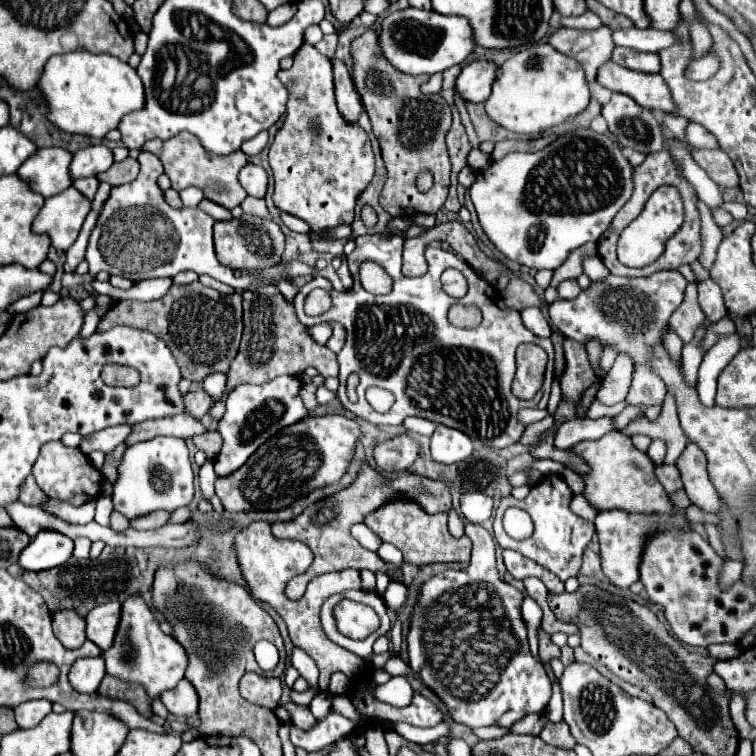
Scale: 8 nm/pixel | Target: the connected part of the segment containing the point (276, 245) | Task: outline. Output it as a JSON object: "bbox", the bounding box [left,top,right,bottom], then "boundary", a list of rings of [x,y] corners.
{"bbox":[213,215,285,269],"boundary":[[[241,215],[239,219],[219,221],[213,227],[215,231],[215,253],[217,259],[231,269],[265,269],[277,265],[283,255],[285,237],[277,223],[263,217]]]}

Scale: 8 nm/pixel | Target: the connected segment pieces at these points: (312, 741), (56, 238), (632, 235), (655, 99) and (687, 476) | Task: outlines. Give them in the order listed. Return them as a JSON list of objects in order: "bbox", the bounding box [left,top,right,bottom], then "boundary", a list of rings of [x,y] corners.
[{"bbox":[285,707,365,751],"boundary":[[[333,707],[329,709],[329,713],[323,719],[317,719],[317,723],[307,731],[295,727],[295,723],[291,723],[291,721],[285,721],[285,725],[291,727],[291,743],[295,747],[303,747],[305,751],[319,751],[355,731],[359,731],[361,727],[365,727],[361,723],[355,723],[355,721],[343,717]]]},{"bbox":[33,187,89,251],"boundary":[[[73,187],[65,189],[59,195],[45,199],[43,209],[33,221],[33,233],[49,235],[51,245],[57,251],[67,251],[89,213],[89,201]]]},{"bbox":[617,185,683,268],"boundary":[[[669,185],[655,189],[639,216],[621,233],[617,243],[619,261],[627,267],[634,268],[642,268],[653,263],[663,253],[665,241],[681,227],[681,221],[683,221],[683,205],[677,189]]]},{"bbox":[597,61,677,115],"boundary":[[[609,61],[599,69],[597,81],[615,93],[629,95],[639,105],[645,105],[645,109],[677,115],[677,105],[673,105],[671,91],[659,73],[633,73],[631,69],[621,69],[621,65]]]},{"bbox":[677,443,721,513],"boundary":[[[687,443],[687,447],[683,449],[681,457],[677,459],[677,469],[681,473],[683,479],[683,487],[687,497],[691,499],[693,505],[701,507],[703,511],[709,513],[717,513],[721,503],[719,503],[719,495],[713,487],[713,483],[709,481],[707,475],[707,457],[705,453],[699,449],[697,443]]]}]

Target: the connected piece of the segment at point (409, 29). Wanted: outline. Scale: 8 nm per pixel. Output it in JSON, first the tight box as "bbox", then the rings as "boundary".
{"bbox":[377,7,475,75],"boundary":[[[415,7],[393,11],[383,17],[377,37],[381,57],[385,57],[397,71],[407,75],[441,73],[453,65],[459,65],[475,47],[471,39],[471,29],[463,17],[447,17]]]}

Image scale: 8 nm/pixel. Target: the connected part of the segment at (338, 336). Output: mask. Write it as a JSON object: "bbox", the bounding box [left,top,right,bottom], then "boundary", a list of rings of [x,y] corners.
{"bbox":[327,323,345,353],"boundary":[[[329,323],[331,329],[333,329],[333,335],[331,339],[327,341],[327,347],[333,351],[333,353],[339,353],[343,343],[345,343],[345,329],[339,325],[339,323]]]}

